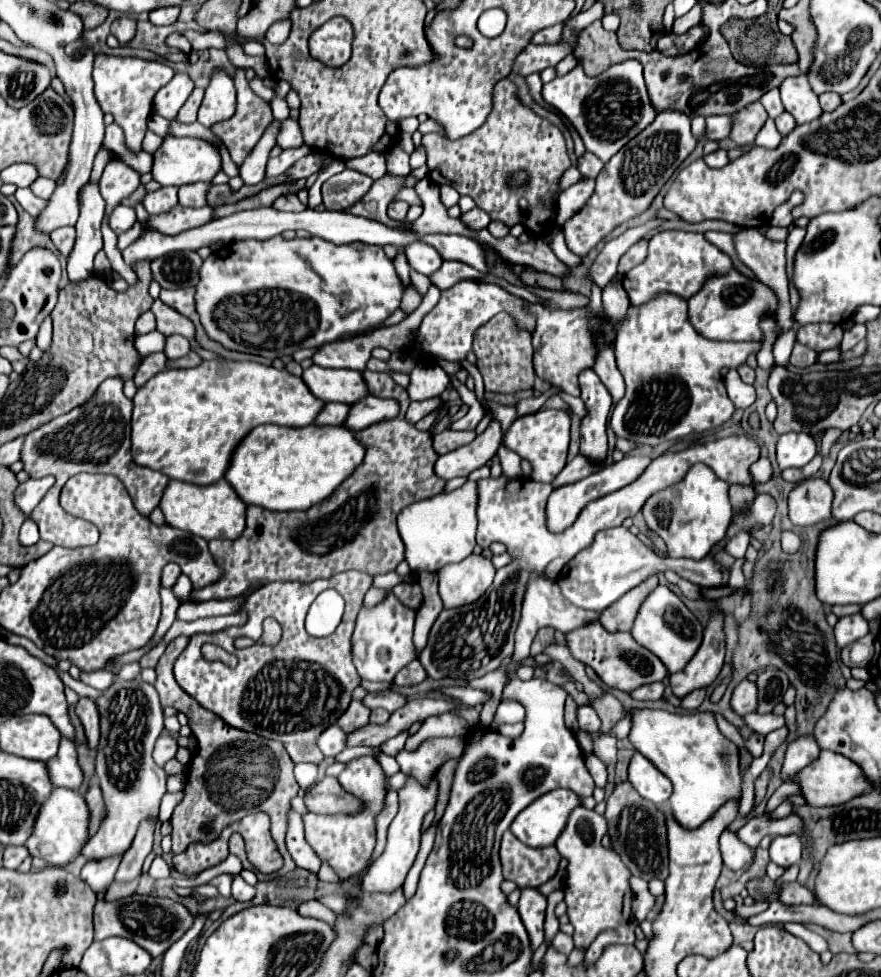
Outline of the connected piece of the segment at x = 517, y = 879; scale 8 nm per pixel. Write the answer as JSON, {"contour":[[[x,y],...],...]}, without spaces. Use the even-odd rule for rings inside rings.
{"contour":[[[511,832],[503,834],[501,864],[505,880],[513,880],[519,888],[537,888],[555,876],[559,866],[559,852],[555,846],[531,848],[519,842]]]}

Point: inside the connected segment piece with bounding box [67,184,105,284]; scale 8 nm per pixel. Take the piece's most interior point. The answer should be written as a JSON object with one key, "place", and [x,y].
{"place":[80,264]}

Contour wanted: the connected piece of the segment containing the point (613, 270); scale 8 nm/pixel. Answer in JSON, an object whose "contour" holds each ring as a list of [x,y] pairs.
{"contour":[[[654,218],[636,228],[629,228],[621,236],[609,240],[591,266],[593,282],[599,284],[601,288],[605,288],[609,284],[609,280],[617,274],[617,262],[629,250],[629,246],[633,246],[639,238],[643,238],[647,232],[658,228],[664,221],[661,218]]]}

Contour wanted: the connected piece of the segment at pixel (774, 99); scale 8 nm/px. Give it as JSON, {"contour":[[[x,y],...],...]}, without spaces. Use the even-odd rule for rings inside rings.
{"contour":[[[779,88],[769,90],[767,94],[763,94],[763,98],[759,102],[765,106],[765,110],[767,110],[767,114],[771,118],[777,118],[777,116],[781,116],[785,112],[783,102],[781,102],[781,96],[779,96]]]}

